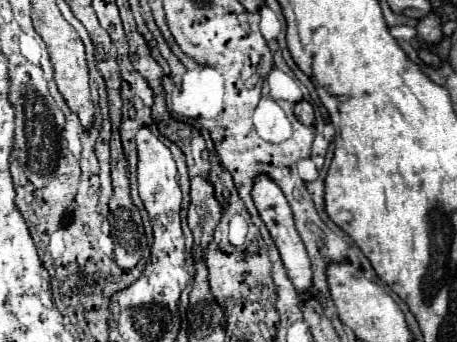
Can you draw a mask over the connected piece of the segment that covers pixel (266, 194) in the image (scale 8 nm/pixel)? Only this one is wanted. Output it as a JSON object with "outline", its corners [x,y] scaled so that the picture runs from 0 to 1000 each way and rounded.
{"outline":[[[575,509],[558,515],[549,573],[554,573],[554,591],[558,591],[562,614],[567,614],[567,632],[575,637],[575,649],[580,649],[580,661],[584,661],[584,673],[589,673],[602,719],[606,719],[606,731],[615,737],[615,760],[619,760],[619,772],[628,784],[628,801],[632,801],[641,836],[650,842],[654,865],[667,877],[672,865],[681,865],[681,766],[676,766],[667,719],[663,719],[663,708],[659,708],[659,696],[654,696],[650,673],[646,673],[646,649],[641,649],[641,626],[637,626],[637,602],[628,596],[628,579],[619,573],[615,550],[589,515],[575,515]]]}

